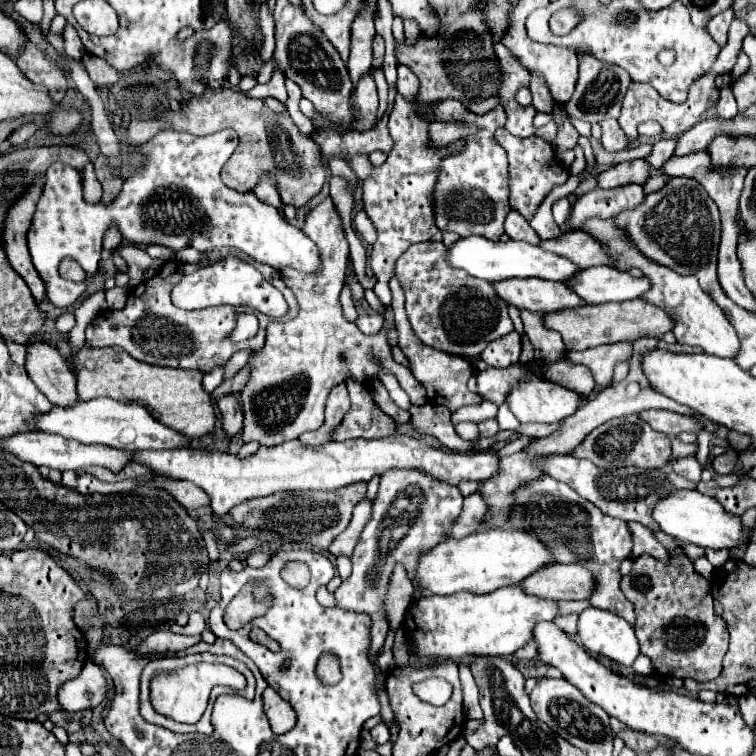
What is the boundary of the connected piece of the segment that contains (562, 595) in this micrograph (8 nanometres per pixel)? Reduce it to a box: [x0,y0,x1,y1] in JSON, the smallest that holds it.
[522,565,596,599]

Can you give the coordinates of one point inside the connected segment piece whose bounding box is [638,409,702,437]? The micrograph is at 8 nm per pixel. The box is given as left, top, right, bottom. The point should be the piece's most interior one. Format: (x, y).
(667, 422)

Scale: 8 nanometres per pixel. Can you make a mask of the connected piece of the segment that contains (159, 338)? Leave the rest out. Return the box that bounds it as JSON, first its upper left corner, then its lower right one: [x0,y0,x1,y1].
[86,259,264,373]

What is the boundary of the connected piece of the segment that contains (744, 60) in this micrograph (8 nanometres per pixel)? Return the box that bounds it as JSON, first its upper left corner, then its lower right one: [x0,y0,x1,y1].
[731,51,750,83]

